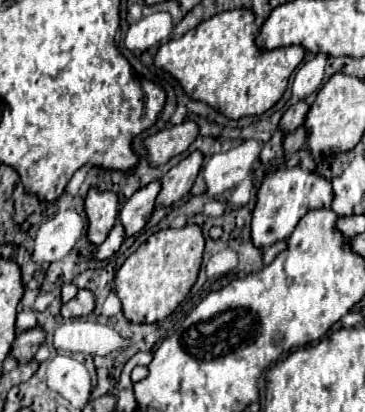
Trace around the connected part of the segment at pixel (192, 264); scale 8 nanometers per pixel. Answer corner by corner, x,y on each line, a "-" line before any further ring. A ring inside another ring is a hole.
186,225
182,229
162,229
150,235
116,271
116,295
122,301
122,313
130,323
156,323
168,317
190,293
192,285
196,283
200,265
204,255
204,235
198,225

